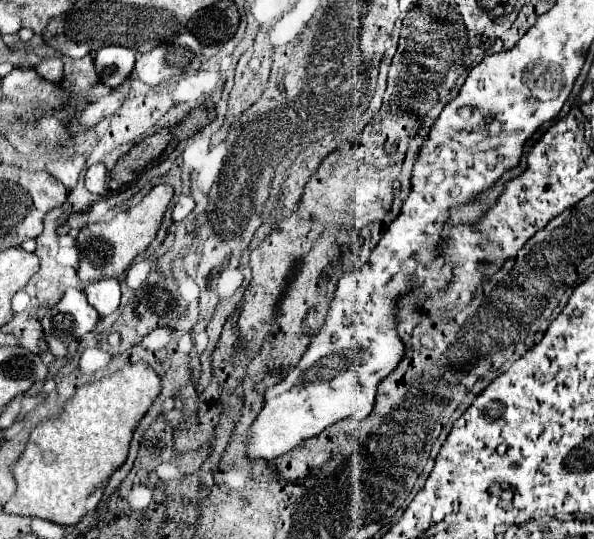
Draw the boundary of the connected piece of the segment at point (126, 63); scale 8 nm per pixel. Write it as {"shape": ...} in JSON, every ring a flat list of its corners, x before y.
{"shape":[[103,46,95,56,95,70,103,84,117,88,129,78,135,66,135,50,125,46]]}

